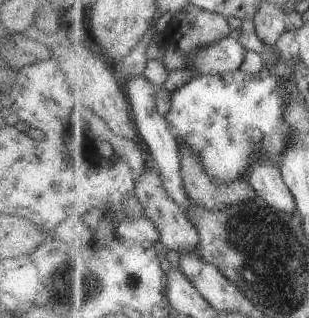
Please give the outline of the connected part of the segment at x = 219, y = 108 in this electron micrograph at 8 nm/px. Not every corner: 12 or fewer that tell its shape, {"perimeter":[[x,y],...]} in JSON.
{"perimeter":[[202,75],[166,120],[220,182],[290,146],[288,82]]}

